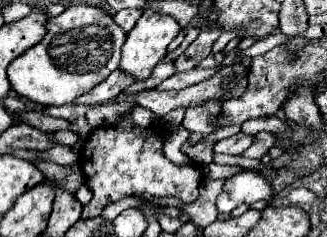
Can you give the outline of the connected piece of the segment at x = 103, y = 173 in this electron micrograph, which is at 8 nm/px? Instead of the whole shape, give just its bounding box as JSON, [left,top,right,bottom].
[80,124,202,220]

